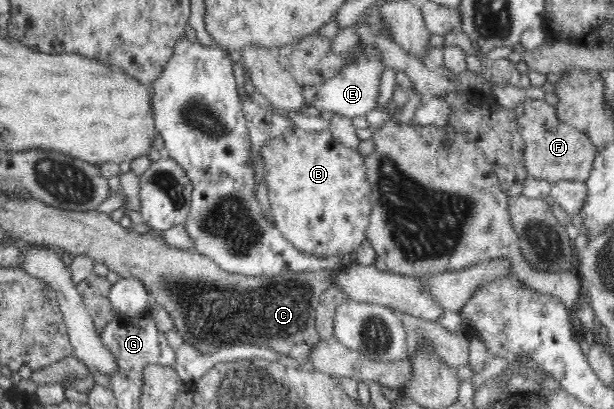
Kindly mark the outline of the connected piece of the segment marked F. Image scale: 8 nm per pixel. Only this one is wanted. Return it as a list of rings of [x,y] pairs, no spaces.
[[[526,97],[514,111],[515,120],[518,121],[518,131],[524,139],[523,157],[527,174],[552,184],[559,180],[579,180],[586,183],[596,154],[596,148],[590,142],[588,135],[571,124],[562,122],[557,117],[555,107],[548,104],[544,98]]]

